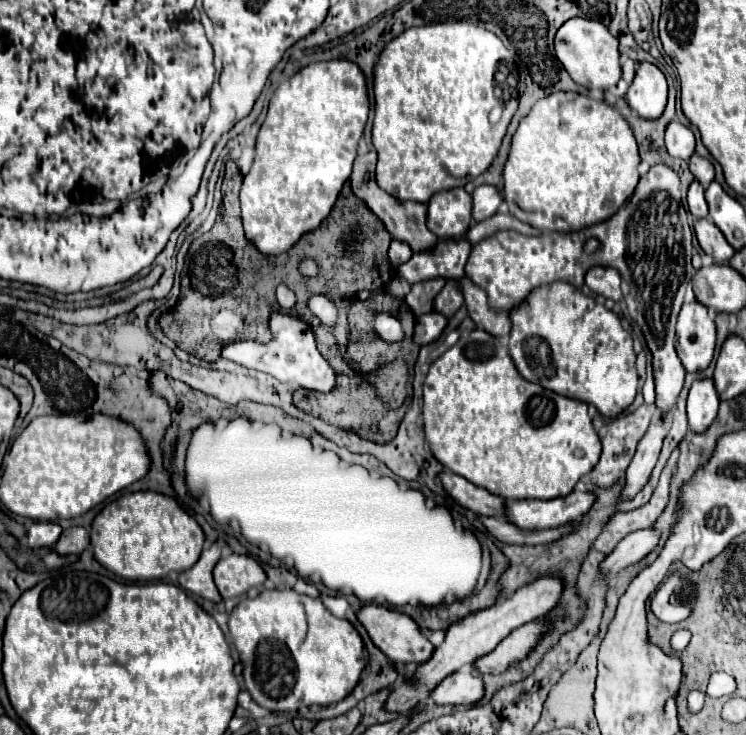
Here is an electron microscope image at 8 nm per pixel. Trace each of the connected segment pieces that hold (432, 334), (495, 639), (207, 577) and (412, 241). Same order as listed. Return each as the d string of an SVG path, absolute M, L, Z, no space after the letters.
M428 312L428 314L418 316L416 318L416 334L412 334L412 342L424 346L424 344L438 340L442 330L446 328L446 324L448 324L448 320L438 312Z
M544 576L544 578L538 578L536 582L530 582L522 588L518 588L510 598L496 602L492 608L486 608L478 614L470 614L470 616L462 618L460 622L450 624L450 628L446 630L444 642L432 652L432 656L426 664L418 666L418 680L420 680L418 690L414 690L414 686L406 686L406 682L402 686L396 686L394 692L390 694L390 698L386 700L386 710L406 714L418 702L422 702L422 700L428 702L426 690L430 690L430 686L436 686L438 680L446 678L446 674L452 674L454 670L460 670L462 666L470 666L478 658L490 654L512 630L544 616L550 608L556 606L560 594L562 594L562 580L556 576Z
M218 540L212 546L208 546L200 554L200 560L192 568L184 570L178 576L178 584L186 592L192 592L192 594L196 594L200 598L206 598L206 600L212 600L212 602L220 602L222 596L218 594L218 588L216 588L216 584L212 580L212 568L220 560L224 546L226 546L224 540Z
M370 150L362 156L356 158L354 162L354 170L352 170L352 190L358 198L362 198L370 210L374 210L374 214L378 214L378 218L382 218L382 222L386 222L386 230L390 230L392 238L398 238L402 242L408 242L412 252L430 252L432 246L436 246L438 238L426 228L426 204L422 202L406 202L406 200L398 200L392 198L390 194L386 194L374 178L374 170L376 170L376 150Z

